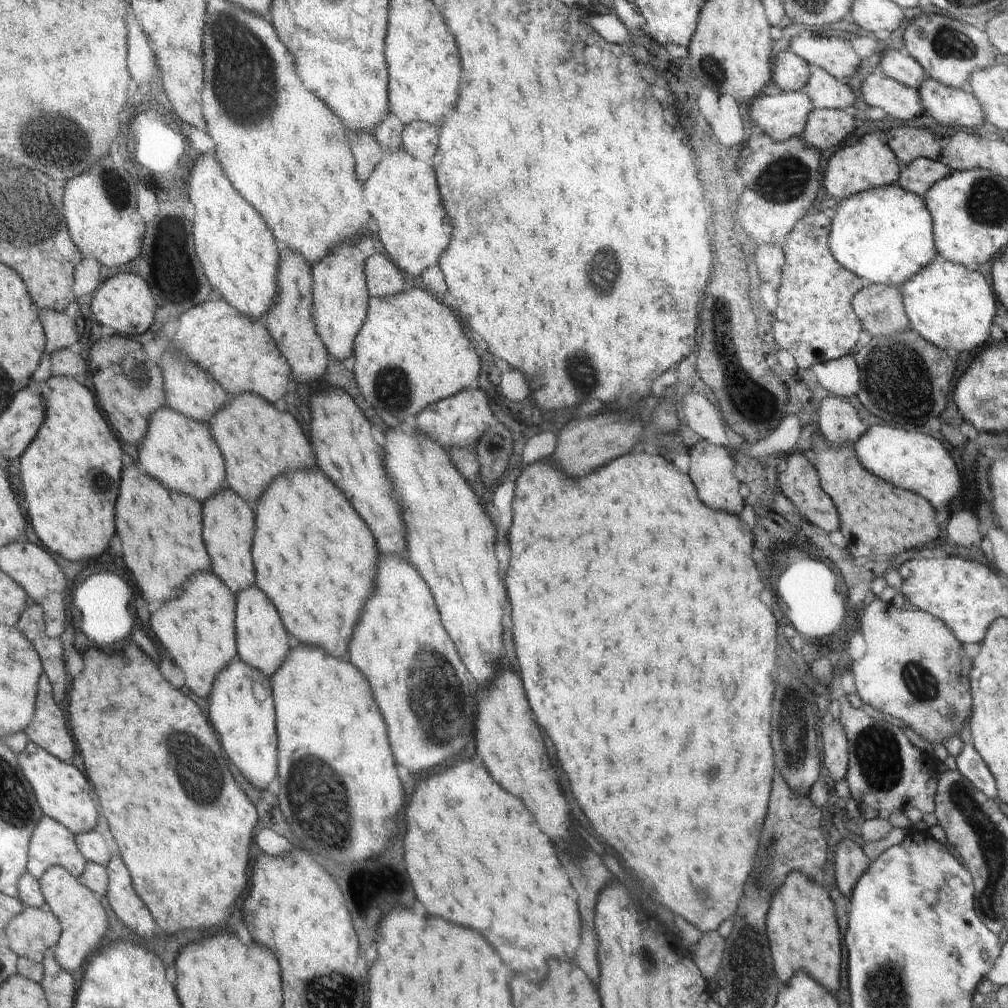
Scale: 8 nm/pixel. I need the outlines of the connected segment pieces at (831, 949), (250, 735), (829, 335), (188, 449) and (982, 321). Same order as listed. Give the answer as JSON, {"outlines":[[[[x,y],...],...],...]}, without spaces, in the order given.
{"outlines":[[[[794,871],[786,878],[778,896],[774,896],[774,912],[770,912],[770,940],[774,940],[773,967],[781,984],[789,983],[794,972],[806,971],[825,989],[835,994],[840,986],[842,942],[836,924],[834,904],[822,882],[812,882],[801,872]]],[[[234,656],[234,660],[218,672],[216,680],[212,686],[212,692],[208,696],[209,715],[214,720],[218,728],[218,736],[222,736],[222,748],[226,748],[226,754],[230,760],[238,766],[238,770],[256,786],[256,788],[266,788],[279,772],[279,760],[276,760],[276,704],[272,696],[272,684],[270,677],[246,664],[240,657]]],[[[814,211],[810,216],[803,216],[792,229],[784,244],[785,263],[782,268],[781,284],[778,288],[777,308],[774,312],[774,340],[782,344],[786,352],[790,352],[800,368],[812,368],[813,364],[824,360],[834,360],[846,354],[852,354],[850,350],[858,342],[858,334],[863,324],[853,309],[853,299],[861,288],[868,282],[857,274],[844,268],[833,256],[829,247],[830,218],[826,218],[823,212]]],[[[169,404],[162,407],[150,421],[146,444],[140,446],[142,466],[172,490],[186,492],[204,502],[222,488],[227,476],[224,454],[210,430],[208,423],[190,418]]],[[[938,254],[934,264],[906,282],[901,292],[912,328],[938,348],[955,354],[972,353],[990,336],[997,311],[996,298],[977,270],[968,272],[965,266],[947,261]]]]}

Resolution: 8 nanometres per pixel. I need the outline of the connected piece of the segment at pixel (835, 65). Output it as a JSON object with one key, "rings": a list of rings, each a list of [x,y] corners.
{"rings":[[[799,34],[790,41],[788,49],[802,57],[812,68],[823,68],[838,80],[849,80],[861,61],[852,45],[839,37],[812,35],[802,38]]]}

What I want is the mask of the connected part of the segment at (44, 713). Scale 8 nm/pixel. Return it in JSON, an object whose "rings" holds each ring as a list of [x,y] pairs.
{"rings":[[[48,673],[42,676],[42,692],[37,700],[36,716],[25,731],[32,741],[54,753],[60,760],[70,762],[78,754],[78,746],[68,730],[64,710],[54,698],[54,686]]]}

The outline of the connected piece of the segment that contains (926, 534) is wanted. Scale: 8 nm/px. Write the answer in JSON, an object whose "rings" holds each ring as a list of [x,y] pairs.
{"rings":[[[814,434],[813,448],[812,454],[818,461],[818,472],[822,475],[822,488],[837,504],[841,519],[840,531],[846,540],[845,548],[853,554],[855,562],[868,560],[875,563],[875,557],[880,552],[874,550],[884,548],[886,558],[892,558],[938,538],[940,530],[936,524],[936,512],[929,500],[912,490],[891,485],[866,470],[853,445],[834,449],[824,437]]]}

